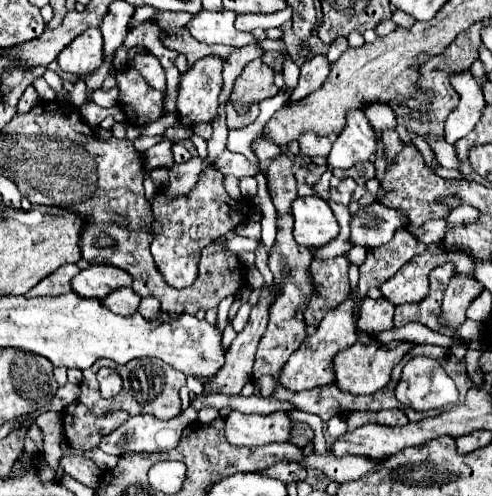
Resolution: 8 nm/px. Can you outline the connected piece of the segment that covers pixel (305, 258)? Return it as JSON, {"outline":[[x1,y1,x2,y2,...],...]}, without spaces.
{"outline":[[291,214,277,216,277,238,269,252,269,268,283,290,277,296,277,300,269,312,269,326,261,338,257,354,255,354,255,366,253,366,255,380,265,374,271,374,273,378,277,378,281,372,281,366,287,362,287,358,293,354,293,350,297,350,303,344,303,340,307,336,305,324,303,324,303,310,307,306,309,296,313,294,313,284,309,282,309,274,307,274,309,260,313,260,313,256,309,256,309,250,305,250,303,246,297,246,295,238,293,238,293,216]]}

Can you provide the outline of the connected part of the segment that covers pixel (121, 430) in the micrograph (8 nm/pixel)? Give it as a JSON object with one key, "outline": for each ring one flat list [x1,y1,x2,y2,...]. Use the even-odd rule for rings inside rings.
{"outline":[[190,406,171,420,159,420,159,418,153,418,151,414,131,416,117,430,113,430,113,434,107,434,105,438,101,438,99,450,103,450,105,454,113,454,113,456,123,456,129,452,169,452,179,444,181,432,196,420,197,410]]}

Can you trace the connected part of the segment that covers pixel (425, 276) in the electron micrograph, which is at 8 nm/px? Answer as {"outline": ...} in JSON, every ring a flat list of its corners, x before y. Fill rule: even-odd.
{"outline":[[423,252,411,258,393,278,379,286,383,298,393,302,395,306,407,302,421,302,429,292,429,272,443,262,455,262,455,274,473,274,473,260,467,254]]}

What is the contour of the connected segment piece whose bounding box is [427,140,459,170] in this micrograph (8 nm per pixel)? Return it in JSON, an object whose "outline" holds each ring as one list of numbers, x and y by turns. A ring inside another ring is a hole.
{"outline":[[427,140,431,150,435,153,437,157,437,162,445,168,451,168,451,170,457,170,459,162,457,162,457,156,455,156,455,147,451,146,445,141,433,141]]}

